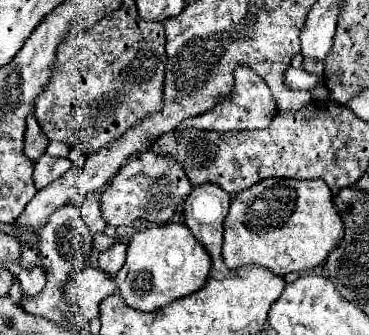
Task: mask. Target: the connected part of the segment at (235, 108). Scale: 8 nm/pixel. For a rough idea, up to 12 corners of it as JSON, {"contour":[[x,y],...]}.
{"contour":[[235,69],[233,93],[177,127],[265,129],[277,109],[261,77]]}

